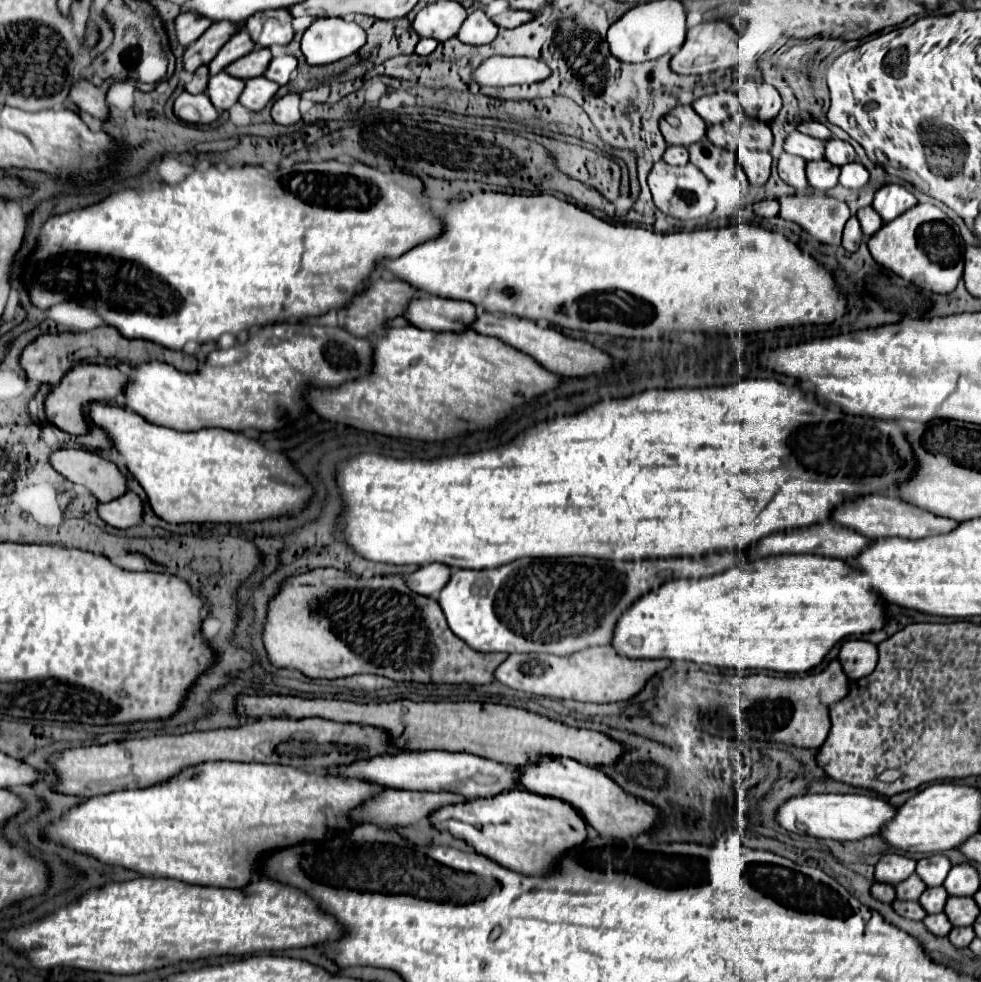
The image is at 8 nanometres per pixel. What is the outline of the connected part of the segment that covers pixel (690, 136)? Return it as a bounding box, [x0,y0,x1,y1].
[659,106,707,146]

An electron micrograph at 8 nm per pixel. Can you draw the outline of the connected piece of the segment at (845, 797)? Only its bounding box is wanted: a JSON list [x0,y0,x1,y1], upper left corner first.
[777,794,897,840]

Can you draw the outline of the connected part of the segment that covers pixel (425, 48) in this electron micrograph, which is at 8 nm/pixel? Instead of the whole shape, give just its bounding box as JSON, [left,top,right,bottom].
[415,38,437,56]

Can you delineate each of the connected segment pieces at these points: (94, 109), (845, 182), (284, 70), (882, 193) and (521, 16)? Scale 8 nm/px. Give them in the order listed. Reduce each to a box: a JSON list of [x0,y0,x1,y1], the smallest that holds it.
[[71,80,109,122],[839,162,869,190],[265,56,297,84],[873,184,917,222],[491,10,533,28]]

